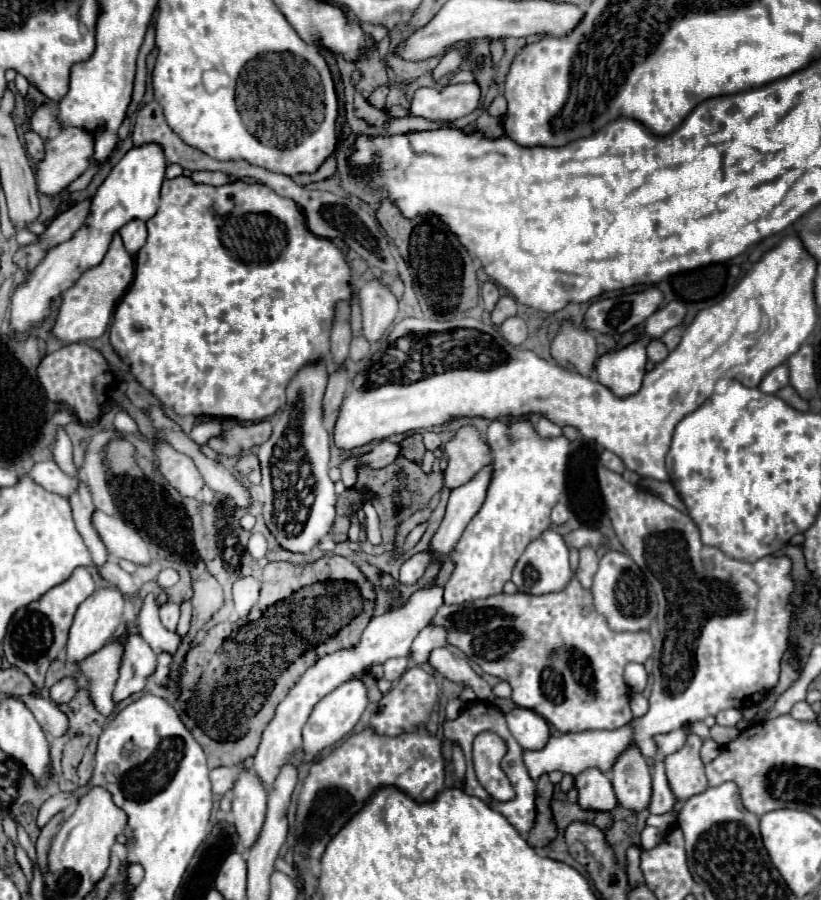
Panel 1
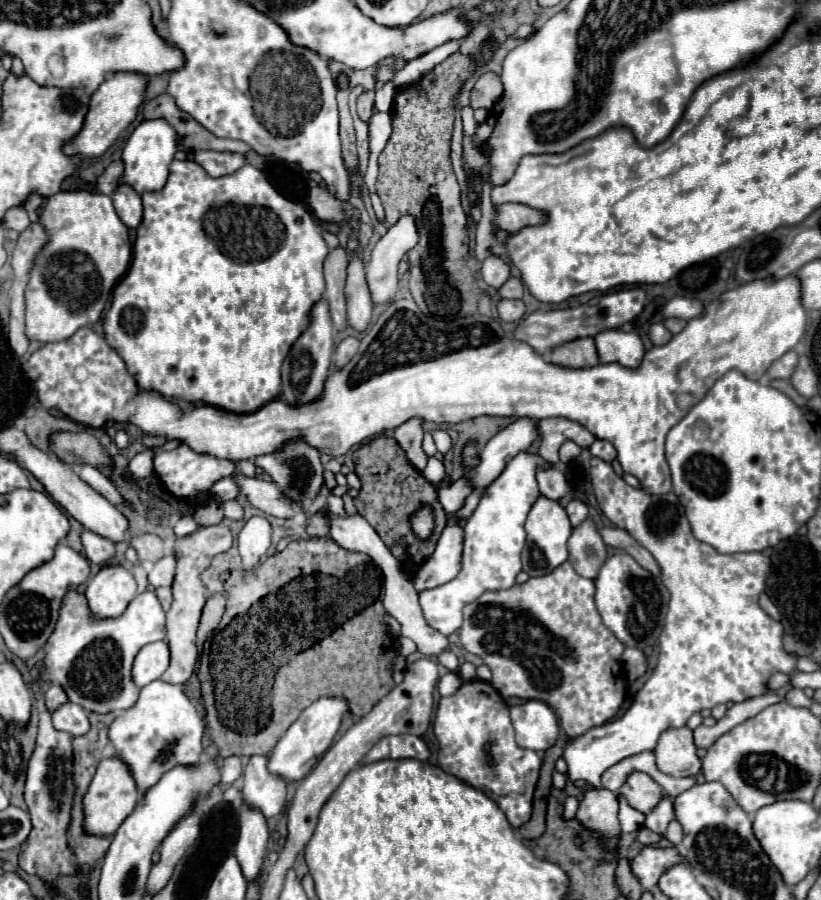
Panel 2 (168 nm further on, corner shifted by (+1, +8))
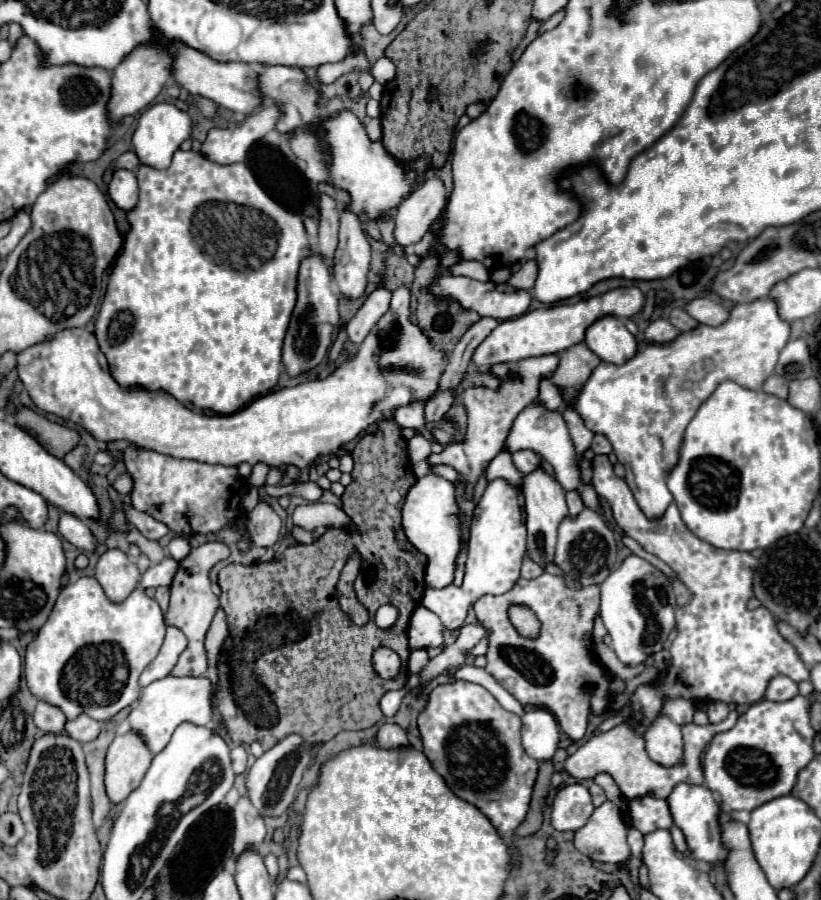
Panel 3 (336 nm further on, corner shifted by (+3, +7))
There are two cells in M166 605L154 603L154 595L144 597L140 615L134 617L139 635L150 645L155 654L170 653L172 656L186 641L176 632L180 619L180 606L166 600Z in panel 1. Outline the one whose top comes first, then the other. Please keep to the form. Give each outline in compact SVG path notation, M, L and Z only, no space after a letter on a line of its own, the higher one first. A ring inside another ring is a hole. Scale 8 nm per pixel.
M154 595L144 597L140 615L134 617L139 635L150 645L155 654L170 653L172 656L186 641L179 632L168 631L159 618L159 603L154 603Z
M168 600L165 602L166 605L162 605L162 603L158 605L160 622L168 631L176 632L181 615L180 606Z

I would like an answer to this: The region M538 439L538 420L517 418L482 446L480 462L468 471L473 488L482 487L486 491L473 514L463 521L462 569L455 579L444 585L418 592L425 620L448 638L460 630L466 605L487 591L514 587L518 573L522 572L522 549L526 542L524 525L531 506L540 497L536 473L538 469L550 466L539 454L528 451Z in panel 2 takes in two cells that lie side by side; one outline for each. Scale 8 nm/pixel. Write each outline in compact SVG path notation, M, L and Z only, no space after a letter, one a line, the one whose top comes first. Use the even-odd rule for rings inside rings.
M529 417L517 418L514 423L510 423L497 432L486 445L480 450L480 462L473 470L468 471L468 478L473 484L473 488L487 488L492 481L495 481L501 475L505 466L513 457L521 452L528 452L534 445L534 441L540 439L540 430L538 429L538 420Z
M529 451L521 452L513 457L507 463L501 475L487 486L473 514L470 515L468 520L463 521L461 571L455 579L451 579L444 585L440 585L440 587L433 587L418 592L422 613L431 628L449 638L452 633L460 630L462 620L464 620L463 608L466 605L472 603L487 591L502 591L515 586L516 577L519 572L522 572L522 549L524 549L526 542L524 525L527 520L527 514L531 510L531 506L537 501L537 498L540 497L536 473L538 469L549 466L550 464L539 454L533 455Z

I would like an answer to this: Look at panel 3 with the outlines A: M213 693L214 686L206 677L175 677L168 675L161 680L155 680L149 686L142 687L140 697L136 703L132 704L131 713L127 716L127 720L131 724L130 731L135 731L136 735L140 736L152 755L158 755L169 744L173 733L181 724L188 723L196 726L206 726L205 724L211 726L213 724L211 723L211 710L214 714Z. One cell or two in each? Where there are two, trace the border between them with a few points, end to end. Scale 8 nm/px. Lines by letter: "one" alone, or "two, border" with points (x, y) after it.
A: one

